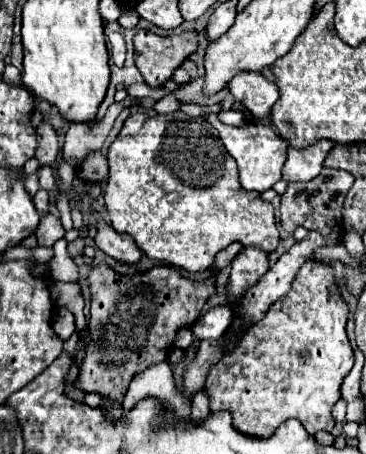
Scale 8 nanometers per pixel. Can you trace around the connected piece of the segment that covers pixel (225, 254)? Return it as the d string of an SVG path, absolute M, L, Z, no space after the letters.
M233 243L233 245L229 245L227 249L223 249L223 251L215 257L215 267L217 267L217 269L227 267L227 265L233 261L233 257L235 257L241 249L243 249L243 245L239 245L239 243Z

